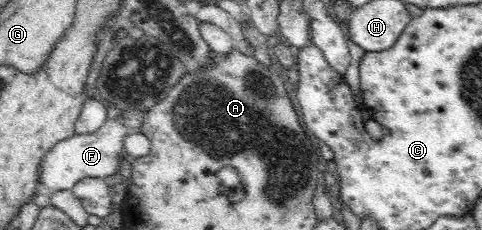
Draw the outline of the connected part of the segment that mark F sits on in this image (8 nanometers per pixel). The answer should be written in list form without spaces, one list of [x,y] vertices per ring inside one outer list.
[[[137,109],[127,115],[111,117],[92,134],[73,135],[65,137],[65,140],[57,141],[45,154],[40,163],[40,182],[46,185],[51,193],[69,191],[85,178],[107,178],[115,175],[121,165],[121,157],[125,157],[123,151],[123,139],[128,135],[129,129],[138,129],[142,123],[143,114]]]

